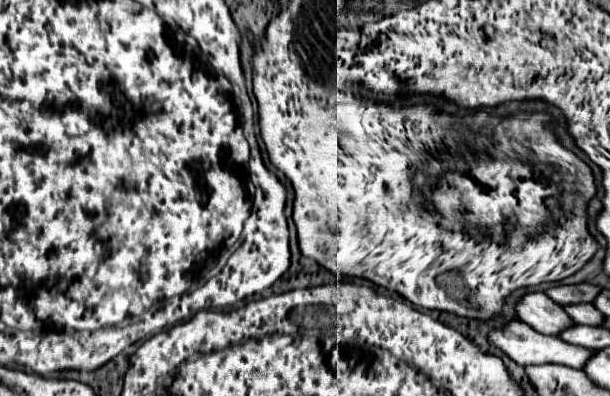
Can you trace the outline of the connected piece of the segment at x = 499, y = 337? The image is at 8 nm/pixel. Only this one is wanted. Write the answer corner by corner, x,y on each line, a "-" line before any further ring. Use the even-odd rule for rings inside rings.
510,320
506,322
502,328
494,328
488,332
488,342
496,348
500,348
506,356
510,356
516,364
520,366
528,366
528,364
564,364
564,366
572,366
572,368
582,368
588,354
592,354
590,350
584,350
580,346
568,346
568,342
560,342
560,338
556,336
546,336
540,334
536,330
532,330
528,324
520,322
520,320

